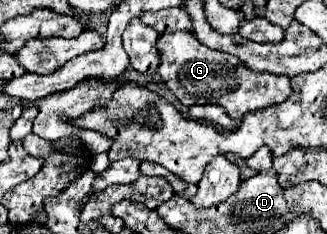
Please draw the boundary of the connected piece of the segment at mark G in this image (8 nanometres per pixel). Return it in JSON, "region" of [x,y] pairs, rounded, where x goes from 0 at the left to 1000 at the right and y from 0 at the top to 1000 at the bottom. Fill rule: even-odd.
{"region":[[[505,141],[486,158],[480,192],[492,226],[492,286],[480,312],[498,355],[535,397],[535,415],[572,457],[651,440],[688,457],[713,509],[737,509],[755,483],[853,449],[890,406],[890,346],[878,329],[829,329],[829,312],[768,312],[768,295],[743,286],[725,244],[676,218],[645,218],[639,201],[615,192],[590,141]]]}

